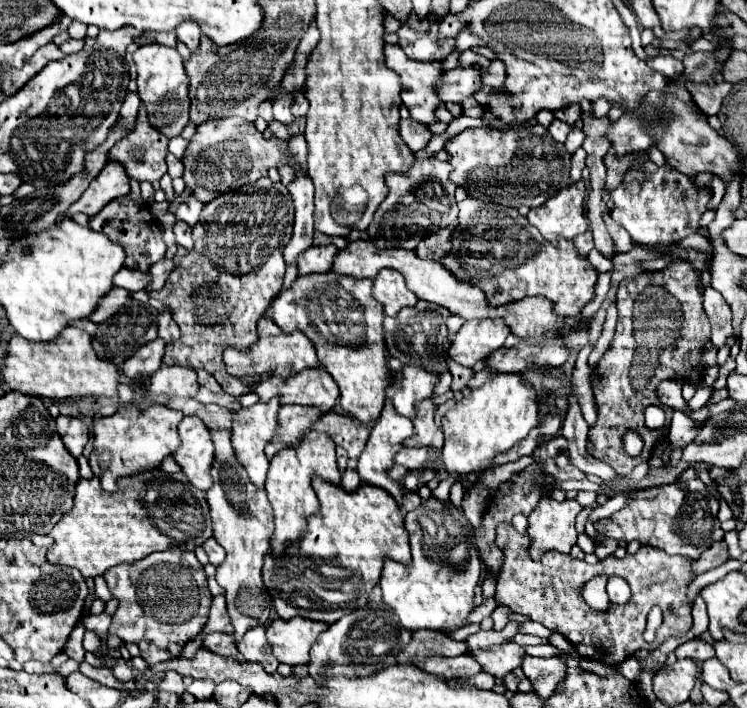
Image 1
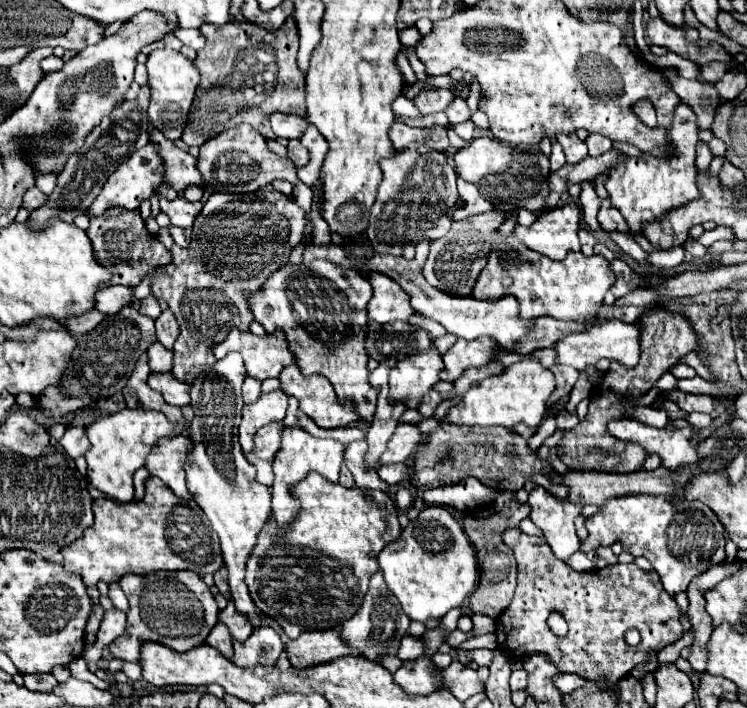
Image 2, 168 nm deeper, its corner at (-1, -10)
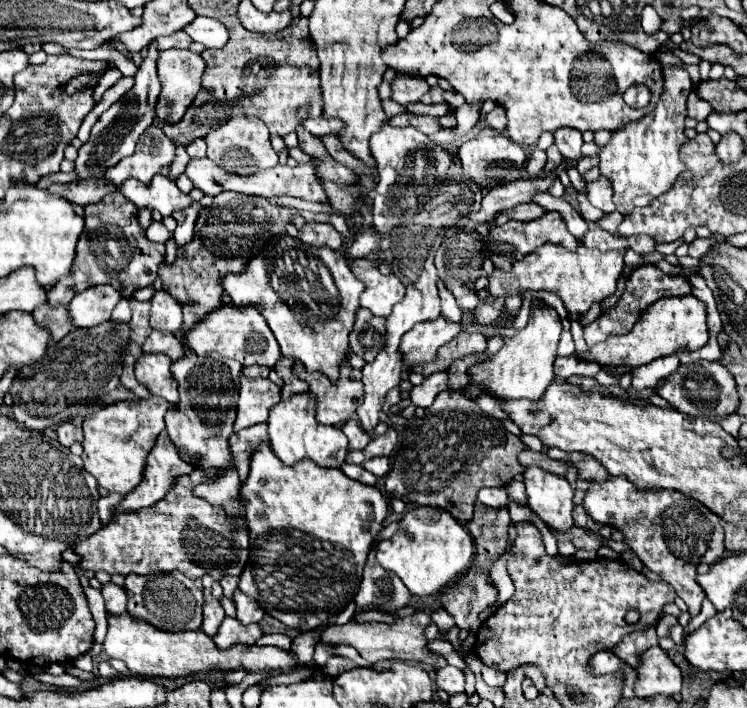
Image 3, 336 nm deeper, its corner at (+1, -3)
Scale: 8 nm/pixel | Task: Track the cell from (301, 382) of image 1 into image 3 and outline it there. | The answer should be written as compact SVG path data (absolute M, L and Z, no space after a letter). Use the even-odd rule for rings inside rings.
M301 362L293 364L293 374L301 380L305 380L311 388L311 392L317 398L317 422L327 426L341 426L347 420L351 420L363 404L363 382L361 382L361 370L353 368L351 364L341 366L341 378L337 384L333 384L325 374L321 372L305 372Z

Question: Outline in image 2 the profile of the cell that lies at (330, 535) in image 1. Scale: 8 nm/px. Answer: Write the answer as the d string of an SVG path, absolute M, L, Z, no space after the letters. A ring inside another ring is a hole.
M311 471L303 481L291 487L291 493L301 501L299 515L283 529L277 527L273 515L267 519L267 527L263 527L257 539L257 547L251 551L245 583L259 611L273 617L289 639L297 639L303 631L331 629L355 615L359 609L359 597L367 593L369 577L379 569L379 551L389 541L399 537L401 527L397 521L397 505L383 491L357 487L347 489L339 483L333 485L319 473Z

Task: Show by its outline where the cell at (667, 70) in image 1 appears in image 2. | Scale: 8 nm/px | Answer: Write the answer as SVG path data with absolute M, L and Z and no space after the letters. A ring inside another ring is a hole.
M675 77L669 81L673 91L691 105L693 113L697 115L697 127L709 129L715 117L715 111L719 107L719 95L713 83L699 83L699 81L689 81L683 77Z

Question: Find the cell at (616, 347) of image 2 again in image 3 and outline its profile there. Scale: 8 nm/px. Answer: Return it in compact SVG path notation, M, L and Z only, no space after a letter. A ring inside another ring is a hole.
M693 294L687 296L675 296L675 298L661 298L655 304L651 304L645 312L641 312L637 324L625 334L611 334L603 342L591 346L583 354L575 354L581 360L595 360L599 364L611 364L611 366L629 366L637 368L643 364L649 364L655 358L667 356L679 348L697 350L705 346L709 340L707 334L707 322L705 322L705 304L697 300Z

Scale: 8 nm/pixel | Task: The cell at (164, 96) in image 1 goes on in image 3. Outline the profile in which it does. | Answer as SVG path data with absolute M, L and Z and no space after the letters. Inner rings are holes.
M171 48L171 50L163 50L159 54L157 72L159 72L159 80L161 80L161 94L157 98L157 118L163 124L179 122L201 88L201 76L205 72L205 62L199 54L195 54L191 50Z

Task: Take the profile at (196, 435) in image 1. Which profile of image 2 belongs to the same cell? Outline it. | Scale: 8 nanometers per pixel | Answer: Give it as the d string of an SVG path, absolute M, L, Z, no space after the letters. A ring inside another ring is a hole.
M183 435L159 439L159 445L155 447L155 451L151 451L151 455L147 455L145 463L149 475L157 475L159 479L163 479L181 499L191 499L183 471L183 463L187 461L187 449L189 439Z

